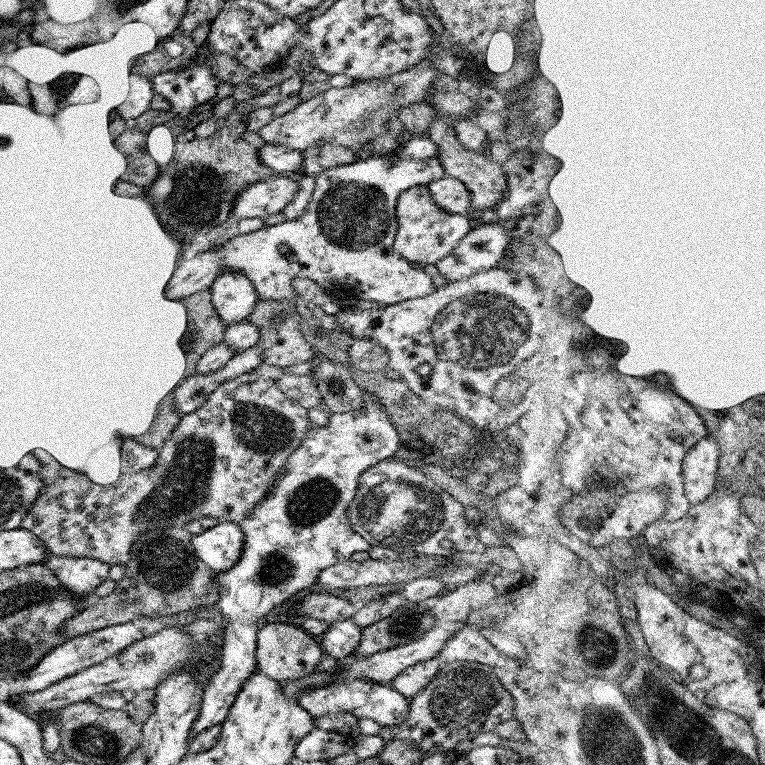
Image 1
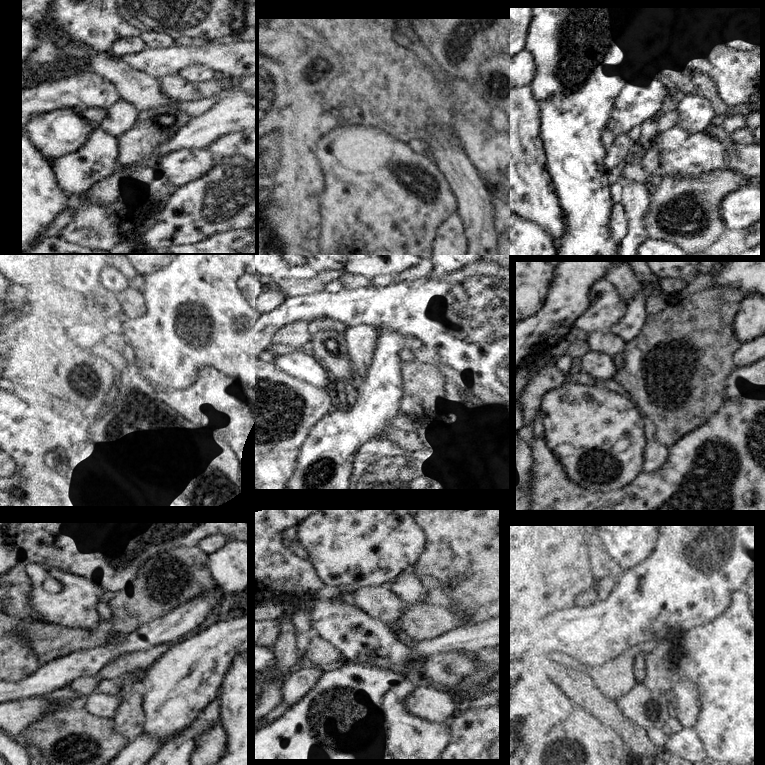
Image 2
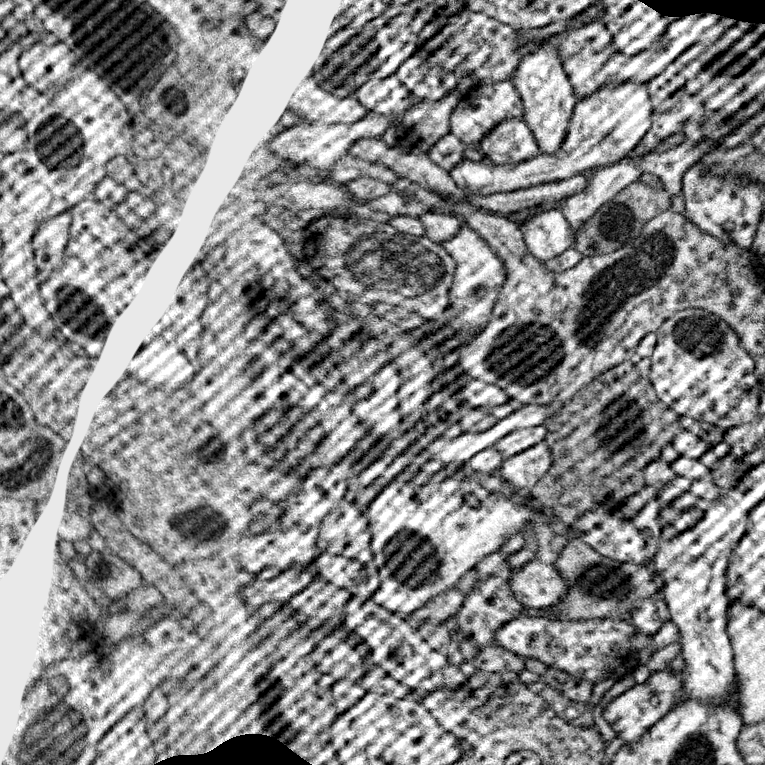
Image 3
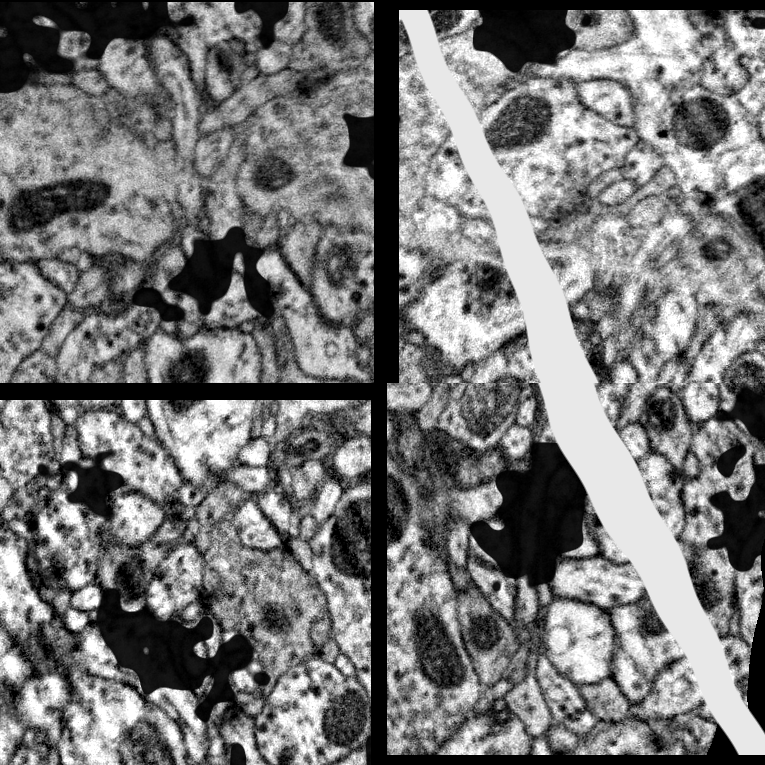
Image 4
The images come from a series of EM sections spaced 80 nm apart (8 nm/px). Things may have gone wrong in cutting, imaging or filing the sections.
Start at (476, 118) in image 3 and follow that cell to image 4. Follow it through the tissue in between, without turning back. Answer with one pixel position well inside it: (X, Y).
(659, 487)

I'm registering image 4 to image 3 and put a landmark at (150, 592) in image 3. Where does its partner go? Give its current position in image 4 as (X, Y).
(204, 106)

